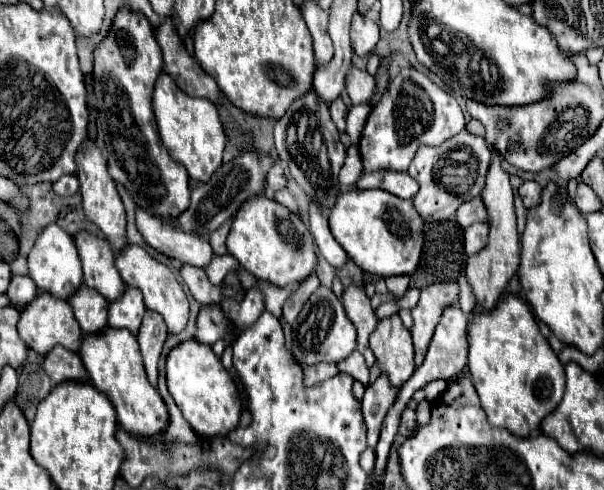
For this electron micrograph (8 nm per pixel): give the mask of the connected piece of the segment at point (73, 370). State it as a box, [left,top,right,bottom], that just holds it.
[44,346,88,384]

